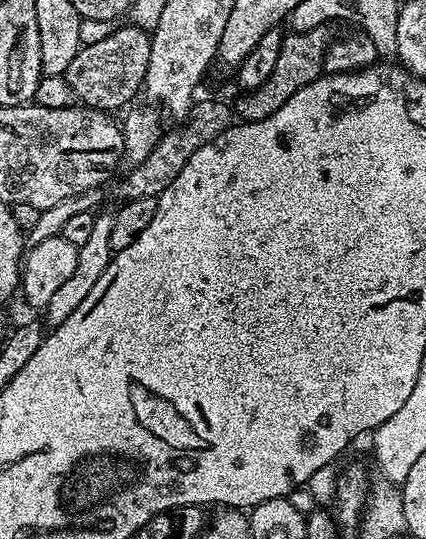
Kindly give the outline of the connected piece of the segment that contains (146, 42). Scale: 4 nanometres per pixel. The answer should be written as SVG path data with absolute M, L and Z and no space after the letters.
M126 26L109 32L104 39L84 42L77 57L69 61L65 78L69 89L75 91L75 98L82 106L108 113L122 112L136 102L135 94L144 90L145 73L149 69L151 35L144 28Z

